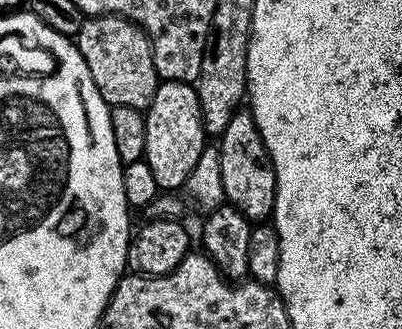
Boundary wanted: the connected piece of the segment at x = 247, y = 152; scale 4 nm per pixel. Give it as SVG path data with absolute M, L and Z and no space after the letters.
M240 112L229 120L225 132L218 135L221 182L226 205L237 208L252 224L263 224L274 215L277 200L275 169L263 143L261 132L250 112Z

